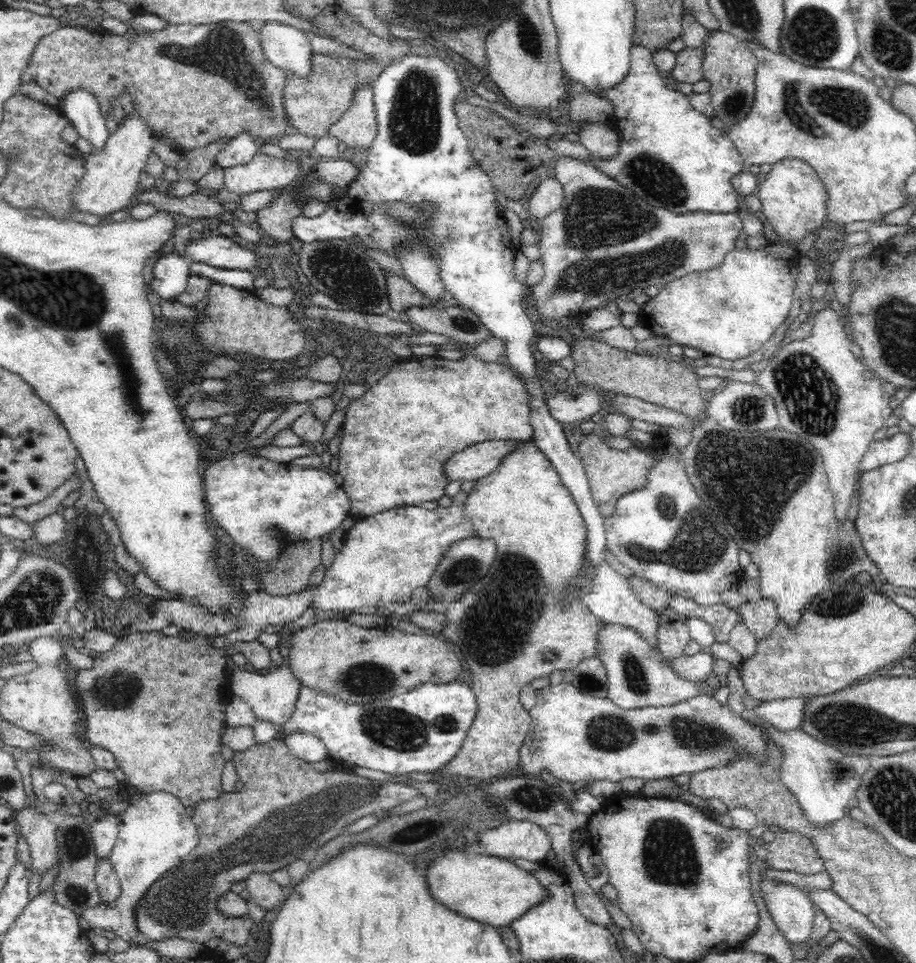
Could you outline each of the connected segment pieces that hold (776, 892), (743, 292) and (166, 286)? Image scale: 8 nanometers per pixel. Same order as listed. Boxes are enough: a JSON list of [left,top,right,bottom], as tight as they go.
[[762,878,815,943],[639,159,827,360],[150,252,191,299]]

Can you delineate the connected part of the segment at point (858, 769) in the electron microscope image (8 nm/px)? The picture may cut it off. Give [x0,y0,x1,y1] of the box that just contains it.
[742,695,873,826]

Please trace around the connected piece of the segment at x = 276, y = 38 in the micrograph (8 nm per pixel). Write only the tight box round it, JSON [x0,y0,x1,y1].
[260,21,314,75]

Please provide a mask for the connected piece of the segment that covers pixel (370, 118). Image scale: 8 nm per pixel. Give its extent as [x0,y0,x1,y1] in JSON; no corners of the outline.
[328,85,378,150]

